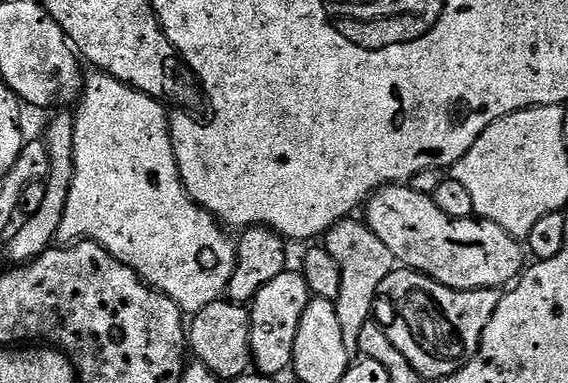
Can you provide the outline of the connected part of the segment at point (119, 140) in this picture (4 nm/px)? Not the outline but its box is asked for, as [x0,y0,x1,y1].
[57,70,236,314]

